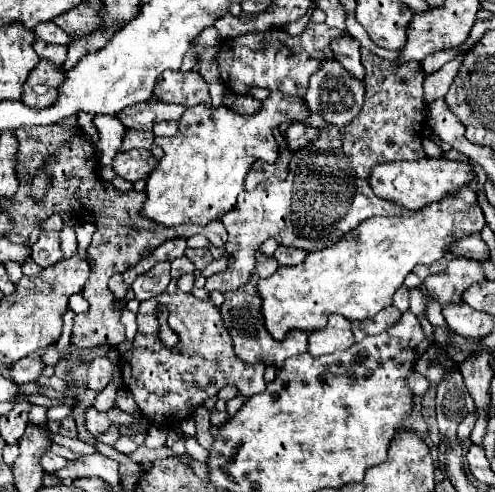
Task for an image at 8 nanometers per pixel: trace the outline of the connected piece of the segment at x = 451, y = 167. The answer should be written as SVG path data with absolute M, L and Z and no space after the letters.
M419 159L419 161L393 161L377 165L371 171L369 183L377 197L417 211L429 203L441 201L443 197L447 197L447 193L455 193L455 189L469 185L473 179L475 173L469 163L449 161L449 159Z

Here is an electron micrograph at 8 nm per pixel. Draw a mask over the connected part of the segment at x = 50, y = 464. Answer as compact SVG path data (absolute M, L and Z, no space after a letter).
M47 451L45 455L43 455L43 459L41 459L41 465L43 465L43 469L45 471L59 471L59 469L63 469L63 467L67 467L67 459L63 459L63 457L59 457L59 455L55 455L53 451Z

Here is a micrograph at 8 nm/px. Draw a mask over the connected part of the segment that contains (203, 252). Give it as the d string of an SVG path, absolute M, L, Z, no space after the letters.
M187 249L185 255L195 263L197 269L205 269L213 261L213 257L211 257L211 253L207 249Z

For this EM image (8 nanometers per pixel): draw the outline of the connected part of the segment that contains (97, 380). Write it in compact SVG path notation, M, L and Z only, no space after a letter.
M97 357L91 365L89 365L89 383L87 387L93 391L103 391L113 375L113 363L107 357Z

